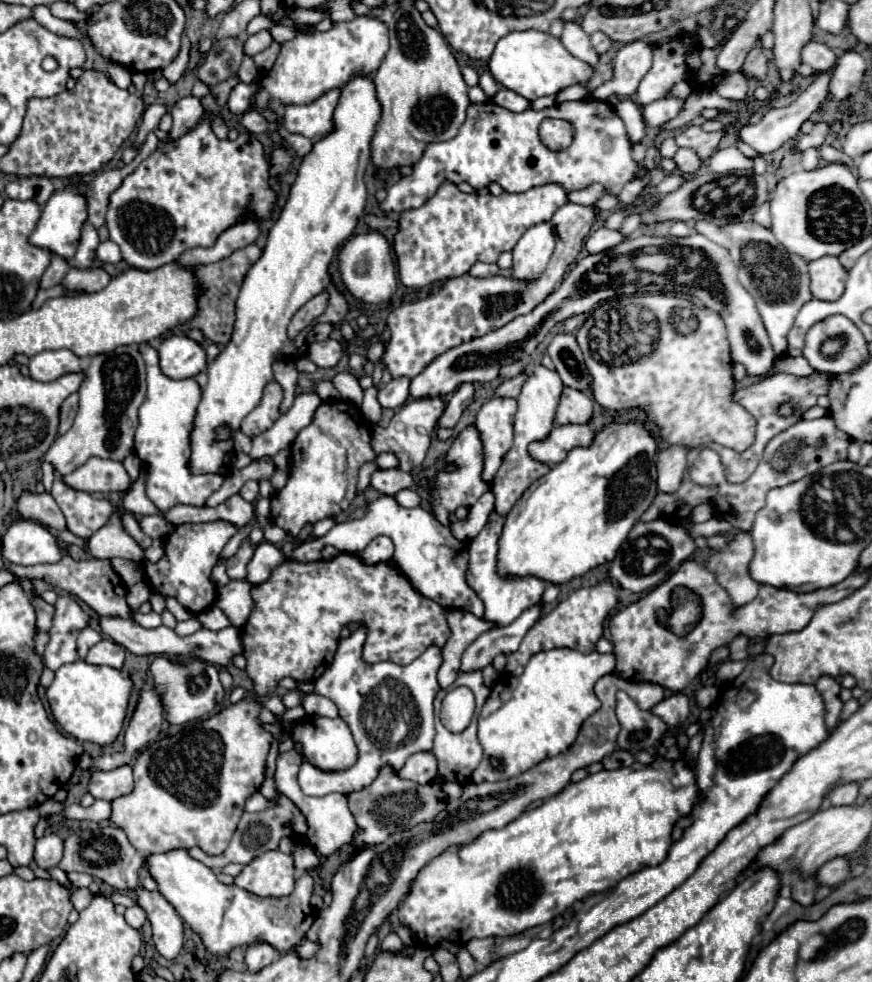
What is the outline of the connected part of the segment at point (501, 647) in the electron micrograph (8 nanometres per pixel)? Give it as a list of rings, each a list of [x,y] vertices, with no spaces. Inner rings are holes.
[[[536,604],[528,608],[516,622],[512,622],[506,628],[492,628],[478,636],[462,654],[462,672],[474,672],[488,666],[498,654],[512,654],[518,650],[524,634],[536,624],[536,620],[542,616],[542,604]]]

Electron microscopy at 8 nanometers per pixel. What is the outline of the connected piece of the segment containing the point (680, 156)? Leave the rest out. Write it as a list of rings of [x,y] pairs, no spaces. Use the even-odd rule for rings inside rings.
[[[678,148],[678,152],[674,154],[674,162],[678,164],[678,168],[682,170],[682,174],[696,174],[700,168],[700,160],[696,156],[696,152],[688,150],[688,148]]]

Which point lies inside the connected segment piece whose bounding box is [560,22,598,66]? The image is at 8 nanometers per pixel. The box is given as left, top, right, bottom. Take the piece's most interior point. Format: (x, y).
(576, 41)

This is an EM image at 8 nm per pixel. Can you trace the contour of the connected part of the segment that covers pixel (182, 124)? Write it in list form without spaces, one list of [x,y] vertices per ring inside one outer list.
[[[186,96],[172,106],[170,114],[174,118],[174,124],[168,132],[168,140],[176,140],[176,138],[182,138],[188,130],[192,130],[200,122],[204,108],[200,106],[200,98]]]

